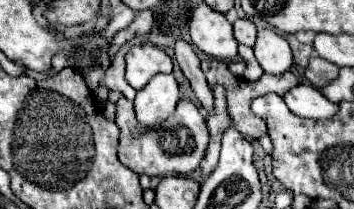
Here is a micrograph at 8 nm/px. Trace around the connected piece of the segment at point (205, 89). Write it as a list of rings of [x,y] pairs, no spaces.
[[[177,38],[173,50],[175,50],[175,58],[177,58],[185,78],[191,82],[191,88],[195,90],[199,102],[207,108],[207,112],[211,112],[213,110],[213,94],[205,82],[205,74],[201,72],[199,58],[197,58],[193,46],[189,42],[185,42],[183,38]]]

